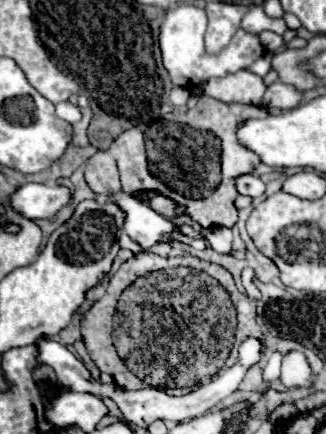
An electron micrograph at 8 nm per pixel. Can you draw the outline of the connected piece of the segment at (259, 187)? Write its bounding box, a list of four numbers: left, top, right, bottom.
[236,174,266,198]

